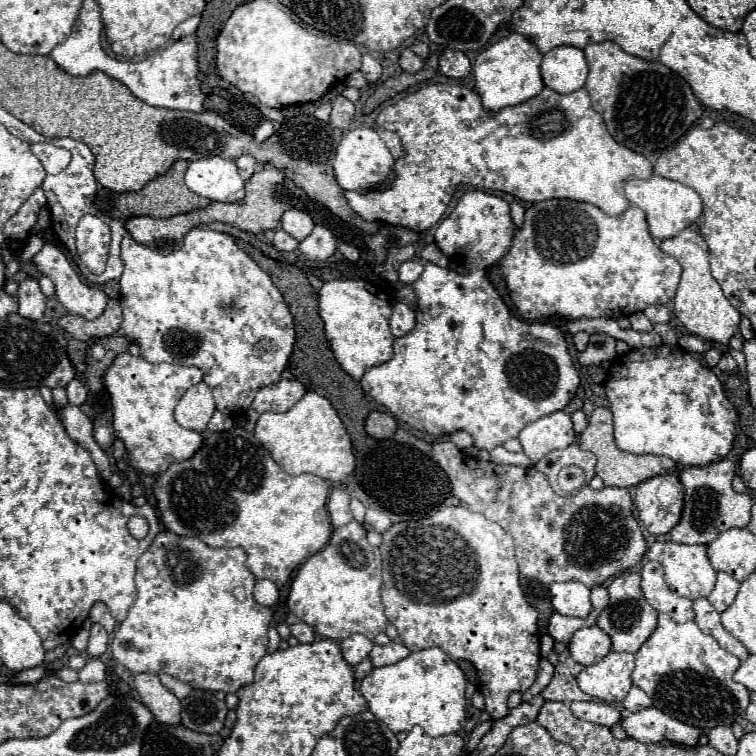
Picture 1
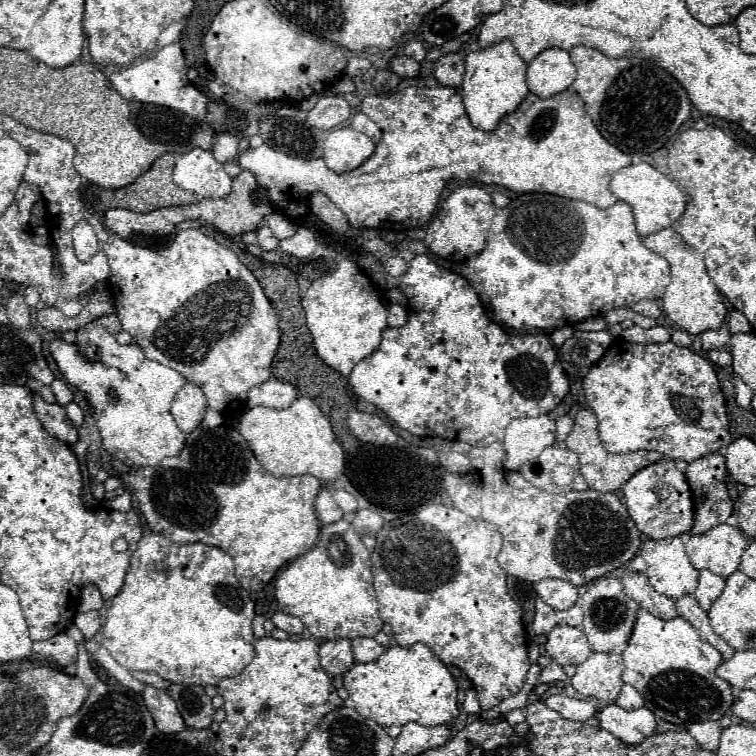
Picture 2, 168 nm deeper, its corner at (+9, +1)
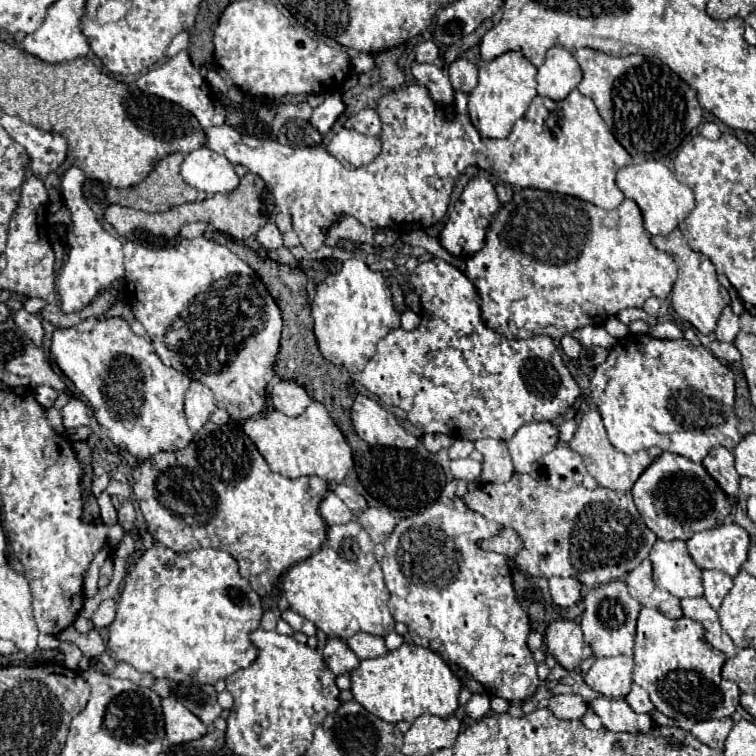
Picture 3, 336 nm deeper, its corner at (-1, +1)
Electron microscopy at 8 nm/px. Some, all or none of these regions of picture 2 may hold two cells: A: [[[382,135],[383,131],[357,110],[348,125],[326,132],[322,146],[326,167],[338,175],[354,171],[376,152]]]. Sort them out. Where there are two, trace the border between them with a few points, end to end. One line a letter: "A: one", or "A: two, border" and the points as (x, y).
A: two, border (348, 124), (356, 130), (367, 134), (376, 144)

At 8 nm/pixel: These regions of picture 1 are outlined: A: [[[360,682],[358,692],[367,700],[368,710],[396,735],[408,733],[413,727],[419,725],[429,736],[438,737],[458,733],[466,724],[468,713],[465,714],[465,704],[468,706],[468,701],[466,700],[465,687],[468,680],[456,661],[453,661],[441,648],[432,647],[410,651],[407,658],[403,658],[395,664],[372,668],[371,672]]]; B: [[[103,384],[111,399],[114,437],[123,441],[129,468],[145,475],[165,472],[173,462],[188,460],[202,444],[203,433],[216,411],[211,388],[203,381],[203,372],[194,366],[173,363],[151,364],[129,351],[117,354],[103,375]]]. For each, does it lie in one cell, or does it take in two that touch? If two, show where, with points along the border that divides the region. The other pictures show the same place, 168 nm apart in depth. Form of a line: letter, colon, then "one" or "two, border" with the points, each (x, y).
A: one
B: two, border (201, 382), (194, 383), (180, 397), (174, 407), (173, 416), (180, 425), (202, 434)

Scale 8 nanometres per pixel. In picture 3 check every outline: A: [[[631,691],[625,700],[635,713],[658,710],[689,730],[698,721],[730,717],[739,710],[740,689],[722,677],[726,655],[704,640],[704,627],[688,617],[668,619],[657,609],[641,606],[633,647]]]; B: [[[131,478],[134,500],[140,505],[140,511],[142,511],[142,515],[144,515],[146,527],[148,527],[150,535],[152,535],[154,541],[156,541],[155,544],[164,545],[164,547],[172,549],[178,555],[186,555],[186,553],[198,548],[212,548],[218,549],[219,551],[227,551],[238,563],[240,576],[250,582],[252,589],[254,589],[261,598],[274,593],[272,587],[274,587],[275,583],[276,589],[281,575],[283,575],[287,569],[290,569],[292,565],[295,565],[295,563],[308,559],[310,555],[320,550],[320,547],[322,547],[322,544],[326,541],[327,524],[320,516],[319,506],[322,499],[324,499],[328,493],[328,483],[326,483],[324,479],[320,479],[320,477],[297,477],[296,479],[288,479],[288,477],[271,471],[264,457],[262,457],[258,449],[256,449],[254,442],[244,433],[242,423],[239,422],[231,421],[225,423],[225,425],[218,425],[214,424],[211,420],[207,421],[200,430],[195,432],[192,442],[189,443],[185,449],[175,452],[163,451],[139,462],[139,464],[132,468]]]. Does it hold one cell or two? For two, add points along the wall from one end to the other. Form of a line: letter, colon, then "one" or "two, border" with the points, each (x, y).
A: two, border (633, 683), (638, 684), (647, 693), (655, 708)
B: one

